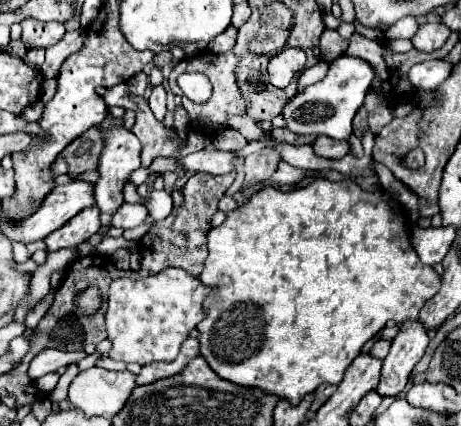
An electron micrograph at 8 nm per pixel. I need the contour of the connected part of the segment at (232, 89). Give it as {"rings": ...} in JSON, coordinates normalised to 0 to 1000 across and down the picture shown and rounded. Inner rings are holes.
{"rings":[[[440,122],[440,127],[427,127],[423,136],[397,136],[380,160],[375,160],[375,169],[371,169],[371,178],[367,178],[367,211],[375,216],[377,223],[395,225],[393,207],[388,207],[388,197],[384,197],[384,183],[388,183],[388,174],[397,174],[397,169],[436,169],[436,174],[445,174],[449,183],[453,183],[453,192],[458,192],[458,202],[462,202],[462,225],[449,235],[449,239],[440,239],[440,244],[423,244],[423,239],[414,239],[406,225],[395,225],[395,249],[410,263],[410,272],[414,272],[414,286],[449,286],[453,296],[466,296],[466,305],[475,305],[475,300],[488,300],[492,296],[492,286],[488,286],[488,277],[492,277],[492,268],[527,268],[531,263],[531,235],[527,235],[527,225],[518,221],[518,207],[514,207],[514,197],[510,197],[510,155],[514,155],[514,131],[505,127],[505,122],[484,122],[484,127],[466,127],[466,122]]]}

